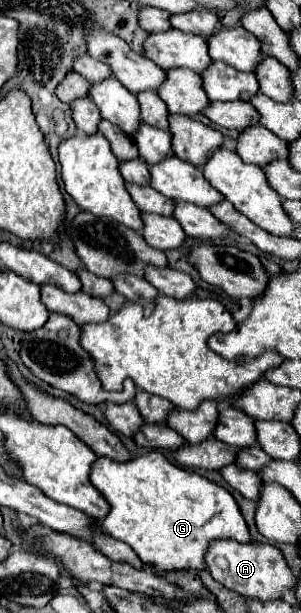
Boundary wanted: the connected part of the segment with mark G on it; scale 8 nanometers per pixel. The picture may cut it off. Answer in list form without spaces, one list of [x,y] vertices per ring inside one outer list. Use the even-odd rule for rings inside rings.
[[[151,451],[127,463],[99,457],[91,471],[93,485],[111,505],[103,529],[133,547],[145,565],[165,571],[203,571],[205,553],[215,539],[253,543],[247,523],[233,495],[209,479],[169,463],[159,451]]]

